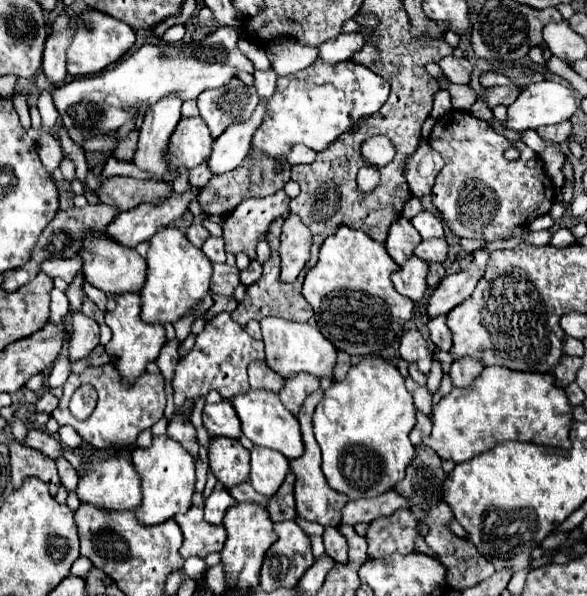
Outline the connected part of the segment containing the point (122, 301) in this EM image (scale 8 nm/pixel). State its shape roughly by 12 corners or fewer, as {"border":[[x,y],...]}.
{"border":[[137,293],[115,297],[105,313],[105,351],[135,381],[165,339],[161,323],[139,317]]}

